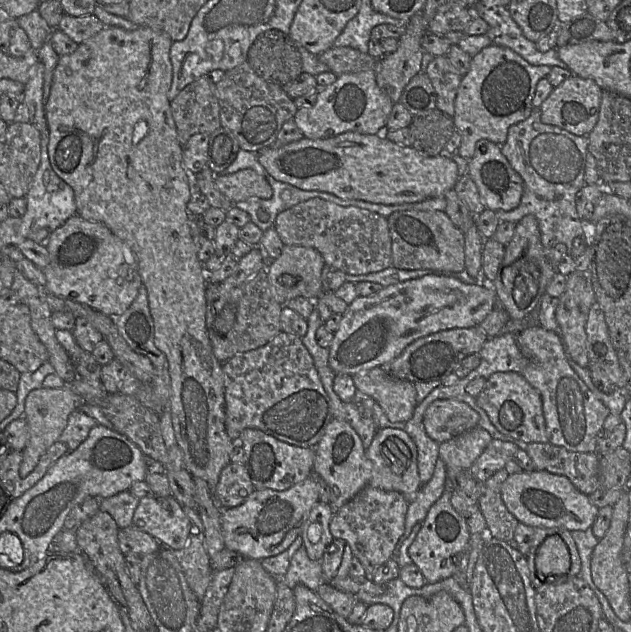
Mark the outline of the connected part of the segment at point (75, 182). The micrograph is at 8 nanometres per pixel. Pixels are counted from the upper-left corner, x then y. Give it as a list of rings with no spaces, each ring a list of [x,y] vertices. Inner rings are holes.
[[[105,26],[96,35],[92,36],[91,38],[79,44],[78,49],[74,53],[60,56],[58,60],[58,64],[54,71],[53,83],[52,83],[50,95],[47,102],[45,103],[45,113],[46,113],[46,119],[48,124],[48,130],[49,130],[48,155],[49,155],[50,164],[54,172],[62,180],[64,180],[69,186],[71,186],[74,191],[74,199],[77,205],[77,214],[88,221],[103,223],[105,226],[107,226],[111,230],[111,232],[114,235],[116,235],[121,240],[123,240],[136,255],[136,258],[139,264],[139,273],[142,279],[142,284],[146,286],[147,292],[148,292],[148,304],[149,304],[150,313],[154,323],[154,344],[160,351],[162,351],[165,354],[167,359],[167,369],[171,379],[170,412],[171,412],[174,436],[176,438],[176,445],[183,452],[184,468],[192,475],[192,477],[199,477],[205,480],[208,484],[208,487],[211,493],[214,496],[214,490],[219,481],[220,473],[223,470],[223,468],[231,462],[230,457],[231,457],[232,450],[235,447],[235,444],[234,444],[234,441],[228,436],[226,432],[226,428],[225,428],[225,395],[224,395],[224,379],[223,379],[223,370],[222,370],[223,363],[220,363],[213,353],[212,345],[211,345],[211,342],[208,336],[208,331],[206,328],[205,291],[206,291],[207,282],[209,281],[209,275],[204,270],[203,263],[198,259],[196,246],[195,246],[192,232],[191,232],[191,219],[193,217],[189,214],[187,210],[187,205],[192,197],[192,193],[195,193],[194,176],[196,177],[196,174],[193,174],[192,172],[188,172],[183,164],[183,146],[180,144],[178,140],[177,129],[172,116],[170,101],[168,99],[168,92],[171,87],[172,77],[173,77],[173,68],[172,68],[172,64],[170,60],[170,48],[172,43],[173,41],[167,33],[160,30],[154,30],[150,27],[139,26],[138,28],[134,30],[126,30],[116,26]]]

